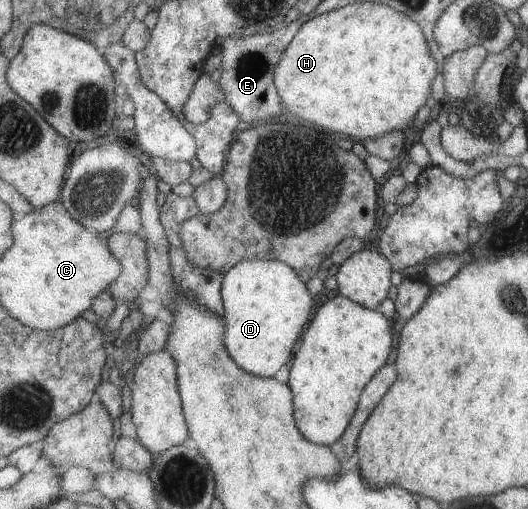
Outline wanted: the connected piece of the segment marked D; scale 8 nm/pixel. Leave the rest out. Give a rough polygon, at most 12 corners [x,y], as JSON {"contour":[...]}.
{"contour":[[281,260],[224,274],[229,355],[273,378],[315,299]]}

